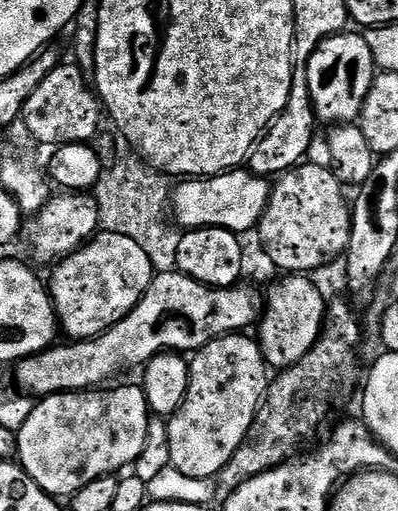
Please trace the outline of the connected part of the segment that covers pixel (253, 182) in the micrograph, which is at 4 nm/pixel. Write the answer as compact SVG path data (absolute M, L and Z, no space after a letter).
M238 168L230 170L227 174L217 174L214 178L202 178L200 180L185 180L180 183L177 191L171 194L171 210L177 213L177 222L186 231L204 230L207 226L218 226L224 230L231 230L238 236L245 236L248 230L256 231L261 225L265 213L261 211L261 202L269 202L271 186L266 179L254 176L248 169Z

